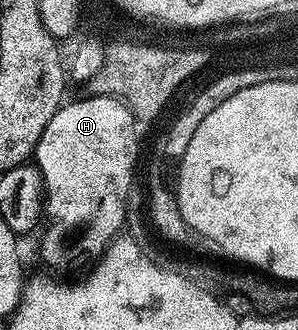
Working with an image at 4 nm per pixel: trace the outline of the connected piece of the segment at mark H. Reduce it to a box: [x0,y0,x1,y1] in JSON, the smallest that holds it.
[33,94,134,272]

